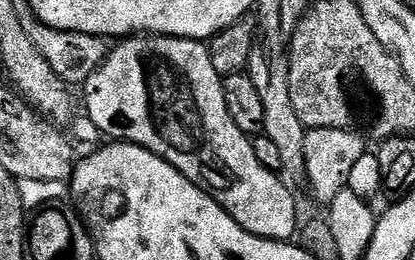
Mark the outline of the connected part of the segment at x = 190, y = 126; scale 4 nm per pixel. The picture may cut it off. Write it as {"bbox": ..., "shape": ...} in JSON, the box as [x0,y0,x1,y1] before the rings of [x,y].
{"bbox":[84,33,300,241],"shape":[[[135,33],[109,48],[104,62],[88,76],[84,84],[86,90],[86,111],[90,114],[90,119],[103,131],[109,138],[114,141],[124,143],[135,143],[137,147],[143,147],[160,156],[168,165],[172,165],[181,175],[188,177],[206,195],[210,195],[228,212],[248,233],[252,233],[261,239],[277,239],[279,241],[290,241],[299,234],[300,220],[298,221],[298,207],[294,204],[294,195],[278,180],[279,176],[273,171],[264,169],[260,165],[259,159],[254,152],[254,144],[251,136],[245,135],[240,129],[236,129],[236,121],[228,117],[228,105],[224,105],[224,89],[222,88],[223,76],[216,73],[212,66],[212,57],[210,56],[209,46],[205,42],[196,39],[176,39],[168,35],[147,35],[145,33]]]}

